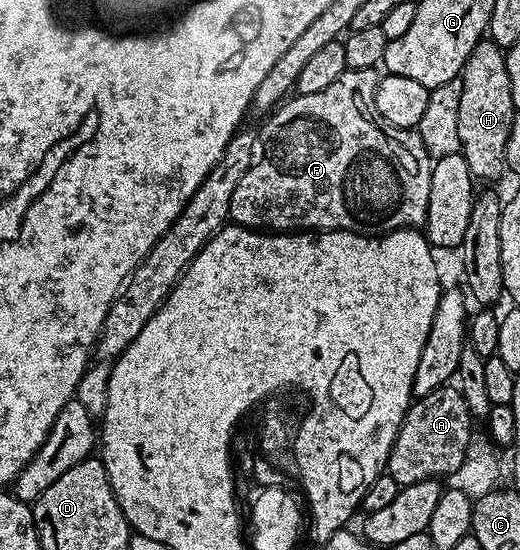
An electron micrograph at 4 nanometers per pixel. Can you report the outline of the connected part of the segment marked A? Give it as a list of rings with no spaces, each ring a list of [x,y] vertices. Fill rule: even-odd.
[[[446,384],[435,388],[435,392],[427,392],[427,396],[416,399],[410,405],[403,424],[395,436],[395,444],[389,453],[388,474],[403,486],[419,484],[423,480],[448,479],[449,475],[456,472],[460,464],[463,463],[464,457],[467,456],[469,441],[475,433],[475,419],[469,413],[467,400],[461,395],[460,389],[456,385]]]

